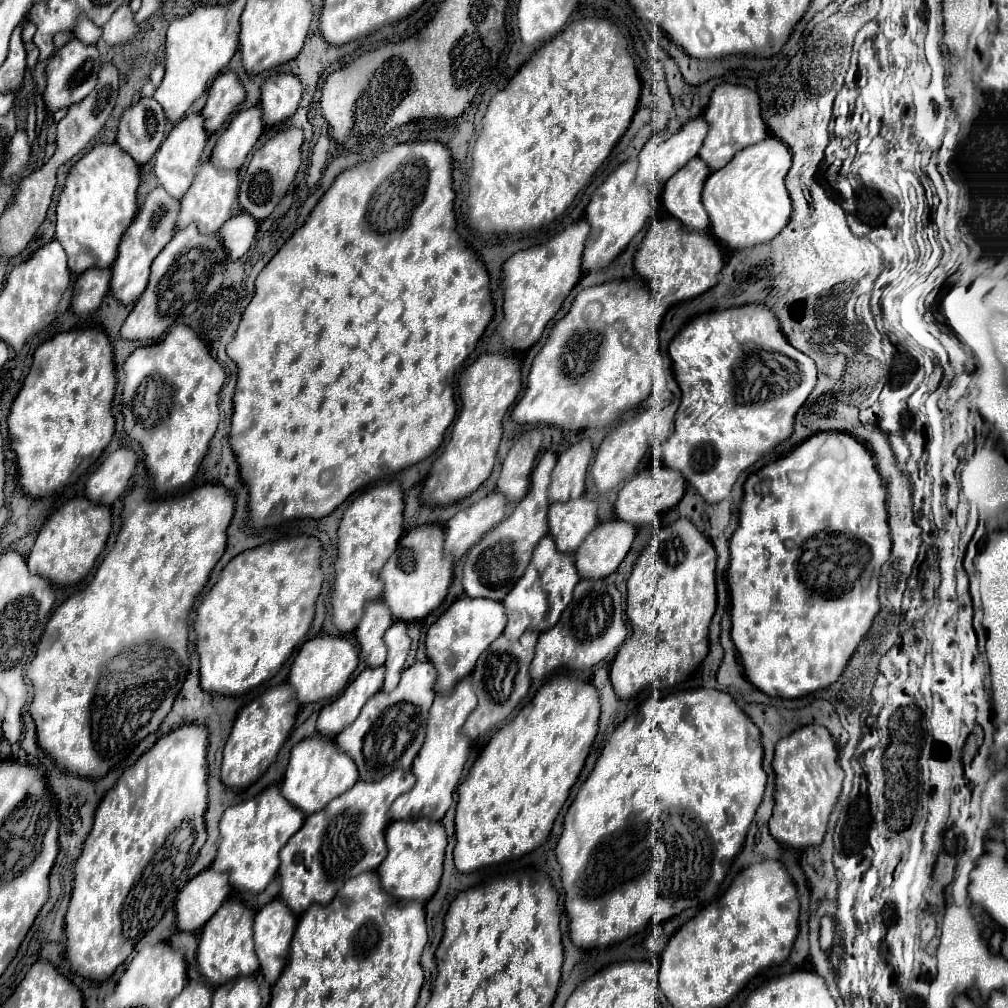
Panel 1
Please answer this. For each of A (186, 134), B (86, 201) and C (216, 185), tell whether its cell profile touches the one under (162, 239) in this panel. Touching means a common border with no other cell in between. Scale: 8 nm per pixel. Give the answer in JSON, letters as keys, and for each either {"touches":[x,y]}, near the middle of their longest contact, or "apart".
{"A":{"touches":[168,192]},"B":{"touches":[122,237]},"C":{"touches":[177,215]}}

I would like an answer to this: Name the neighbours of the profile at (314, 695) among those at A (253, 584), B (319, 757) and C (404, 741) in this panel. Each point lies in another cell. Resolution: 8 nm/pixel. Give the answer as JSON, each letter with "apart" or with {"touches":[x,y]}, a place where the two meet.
{"A":{"touches":[299,646]},"B":"apart","C":"apart"}

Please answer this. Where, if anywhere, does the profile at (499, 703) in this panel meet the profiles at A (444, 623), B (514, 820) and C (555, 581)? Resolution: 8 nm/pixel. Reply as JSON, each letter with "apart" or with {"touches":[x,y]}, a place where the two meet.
{"A":{"touches":[482,652]},"B":{"touches":[509,718]},"C":{"touches":[520,637]}}

